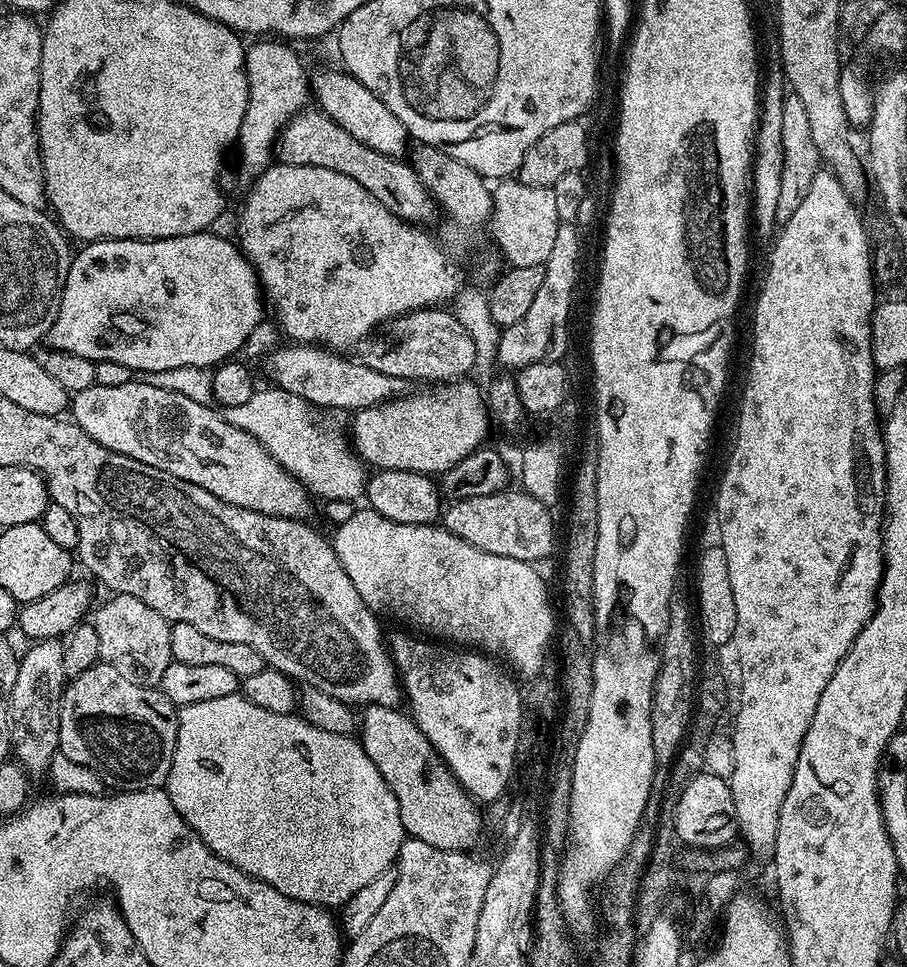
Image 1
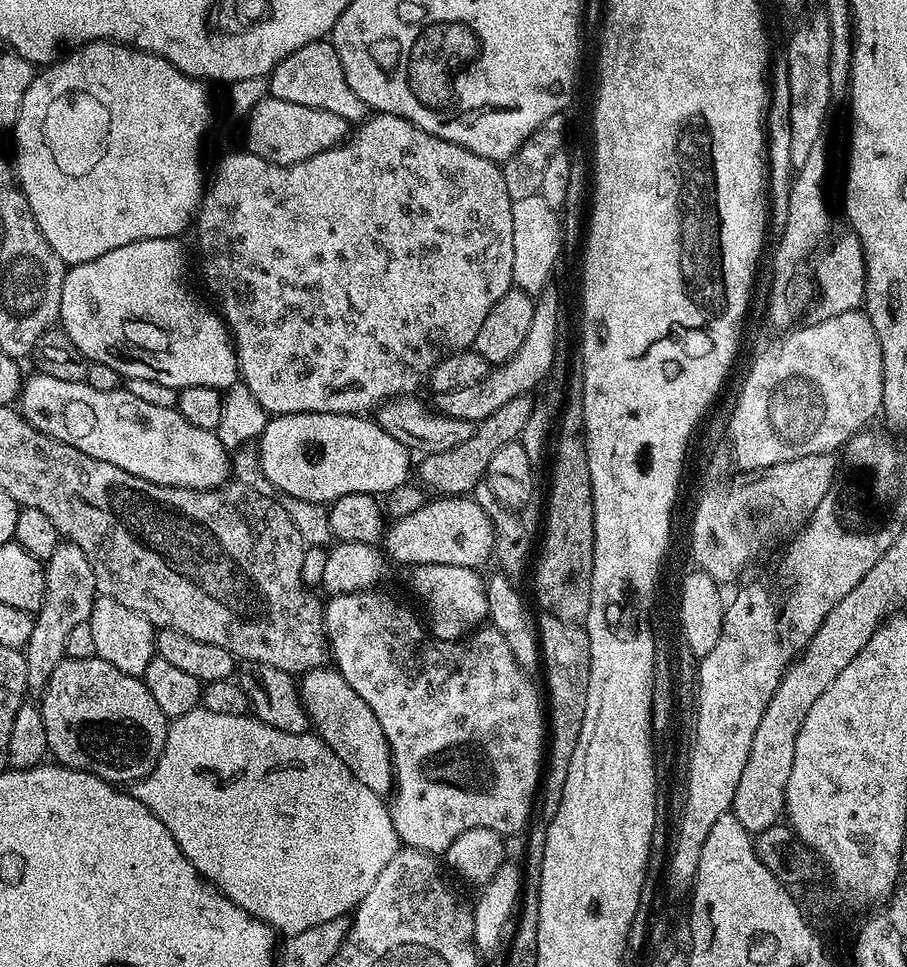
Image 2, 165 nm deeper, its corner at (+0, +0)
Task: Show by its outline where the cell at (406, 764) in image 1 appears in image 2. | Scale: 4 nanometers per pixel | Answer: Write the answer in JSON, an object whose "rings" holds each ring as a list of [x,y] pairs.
{"rings":[[[321,666],[303,673],[298,680],[298,691],[315,735],[326,742],[342,762],[346,762],[346,770],[350,770],[362,786],[370,786],[370,790],[380,797],[387,797],[394,787],[392,751],[386,742],[386,734],[382,734],[382,726],[378,726],[378,718],[374,718],[374,710],[358,698],[342,674],[332,666]]]}

